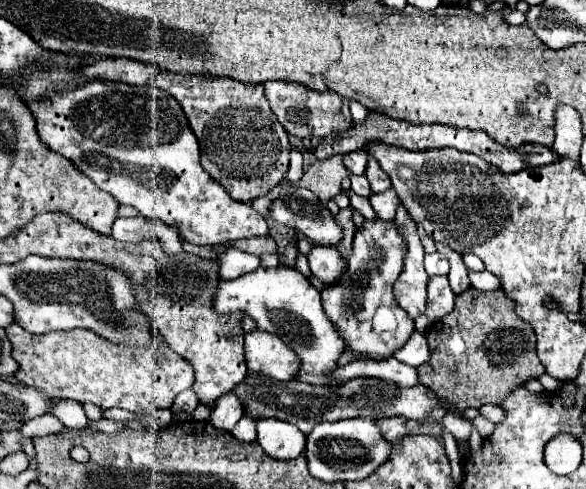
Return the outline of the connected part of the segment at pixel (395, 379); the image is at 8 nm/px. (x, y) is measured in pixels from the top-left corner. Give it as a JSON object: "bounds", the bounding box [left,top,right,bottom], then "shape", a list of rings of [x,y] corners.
{"bounds":[335,357,419,387],"shape":[[[355,357],[349,365],[335,371],[337,379],[355,379],[355,377],[375,377],[383,379],[387,383],[395,383],[399,387],[413,387],[419,385],[417,369],[411,365],[405,365],[397,361],[395,357],[387,359],[367,359],[367,357]]]}

